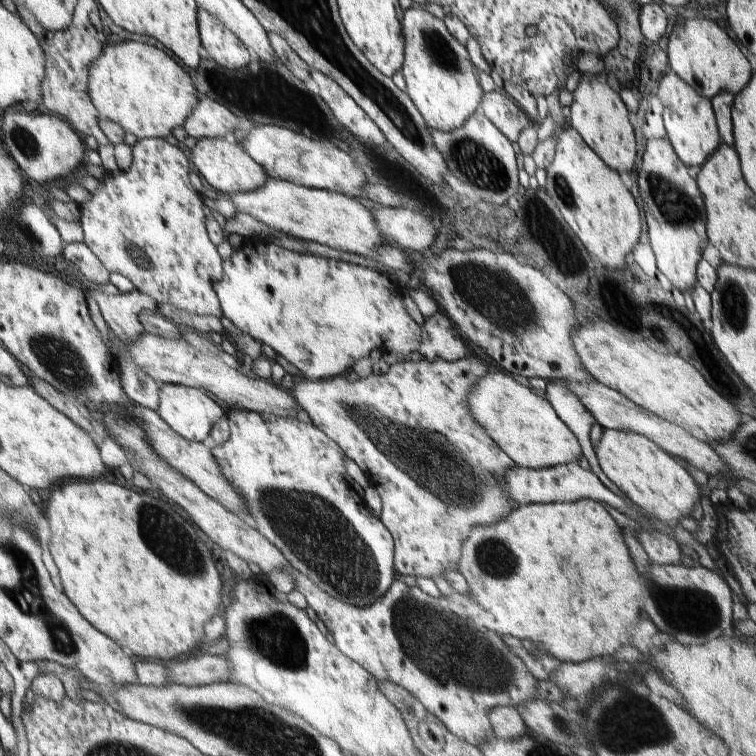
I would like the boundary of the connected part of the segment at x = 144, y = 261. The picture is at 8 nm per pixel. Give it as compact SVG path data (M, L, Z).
M149 138L149 140L137 140L133 146L131 146L131 152L133 152L133 160L131 160L131 166L127 168L127 172L121 172L117 176L113 174L105 174L103 178L97 180L97 188L91 192L89 200L83 202L79 206L79 226L83 230L83 244L89 246L89 250L93 250L95 258L101 260L101 264L111 272L117 272L117 274L123 274L125 278L129 278L129 282L135 286L135 290L139 290L139 294L143 296L151 296L153 300L157 300L157 306L161 304L169 304L169 308L177 308L177 310L185 310L189 314L195 314L195 316L215 316L215 318L221 318L223 312L221 312L221 304L219 304L219 298L217 298L217 292L213 290L213 284L219 282L223 278L223 272L221 272L221 258L215 250L215 246L209 242L209 236L207 236L207 230L203 226L203 212L199 210L201 208L201 202L199 198L195 196L193 188L191 188L191 182L187 180L187 158L179 152L177 146L165 142L163 138Z

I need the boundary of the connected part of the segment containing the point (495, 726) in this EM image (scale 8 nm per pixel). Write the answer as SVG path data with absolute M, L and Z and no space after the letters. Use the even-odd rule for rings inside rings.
M495 706L495 708L489 710L487 718L491 722L491 730L493 730L495 738L515 740L515 738L521 738L521 736L529 734L529 730L523 724L519 712L511 706Z

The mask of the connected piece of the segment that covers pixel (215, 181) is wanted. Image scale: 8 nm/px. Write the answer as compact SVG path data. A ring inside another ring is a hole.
M229 138L197 140L195 146L189 150L189 158L193 158L195 172L199 172L201 178L223 196L235 194L235 192L253 192L267 180L267 174L263 172L263 168L257 162L253 162L253 158L241 146L229 144Z

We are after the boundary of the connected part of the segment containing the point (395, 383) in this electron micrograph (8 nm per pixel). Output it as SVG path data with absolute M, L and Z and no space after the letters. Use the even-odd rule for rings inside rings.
M475 356L455 362L445 362L443 358L433 362L403 360L389 366L385 374L371 374L369 378L347 380L347 374L329 380L295 378L289 390L297 404L311 416L313 424L349 456L349 462L355 462L365 472L369 486L381 496L383 508L379 520L391 534L393 566L399 576L429 578L441 576L445 570L455 570L461 542L469 532L475 526L489 526L503 520L517 506L509 504L509 498L493 480L493 476L499 478L513 468L515 462L471 418L465 402L467 388L485 374L487 368Z

